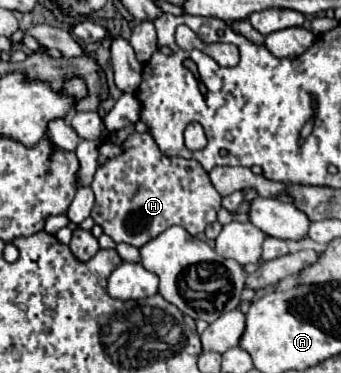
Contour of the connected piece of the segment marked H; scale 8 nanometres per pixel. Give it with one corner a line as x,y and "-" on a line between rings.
133,132
121,142
121,154
101,164
91,182
95,208
91,218
115,242
141,248
173,224
183,226
191,236
203,234
205,226
217,220
221,194
213,188
209,174
195,160
163,156
149,134

